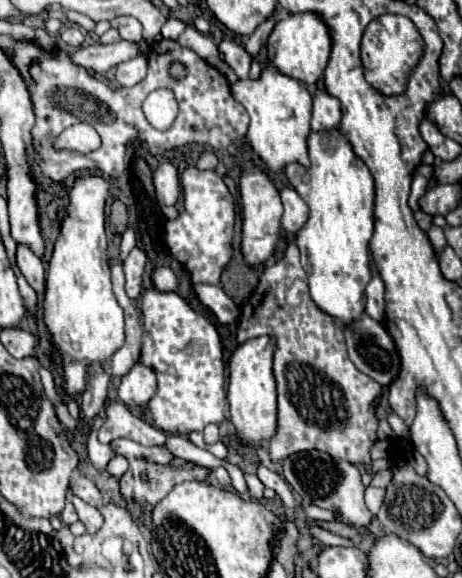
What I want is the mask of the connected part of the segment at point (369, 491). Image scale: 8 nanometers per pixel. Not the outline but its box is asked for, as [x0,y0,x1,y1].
[366,486,384,514]

